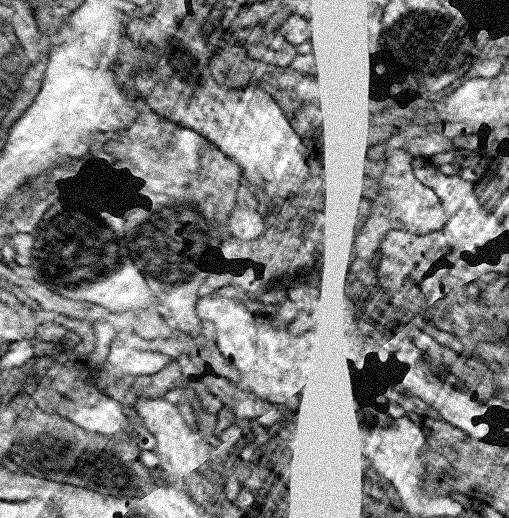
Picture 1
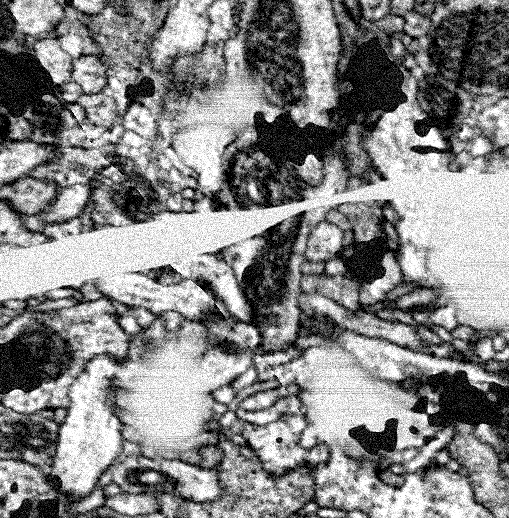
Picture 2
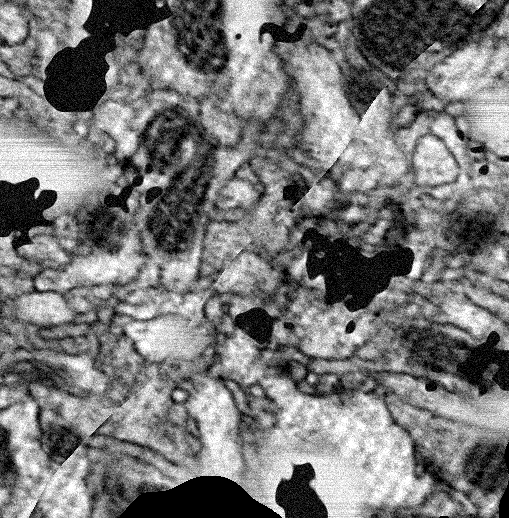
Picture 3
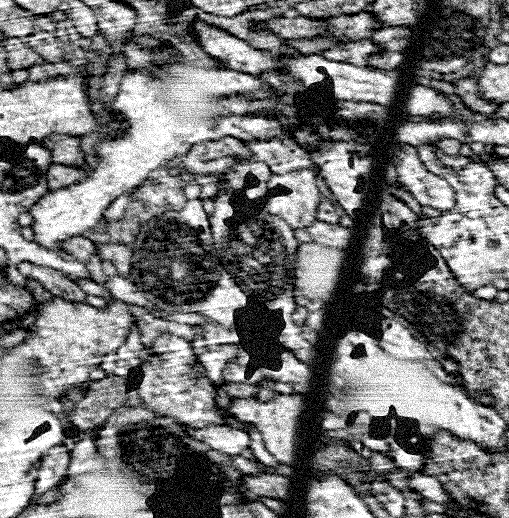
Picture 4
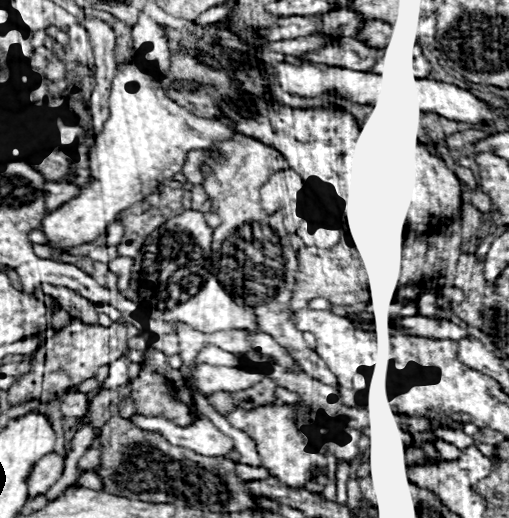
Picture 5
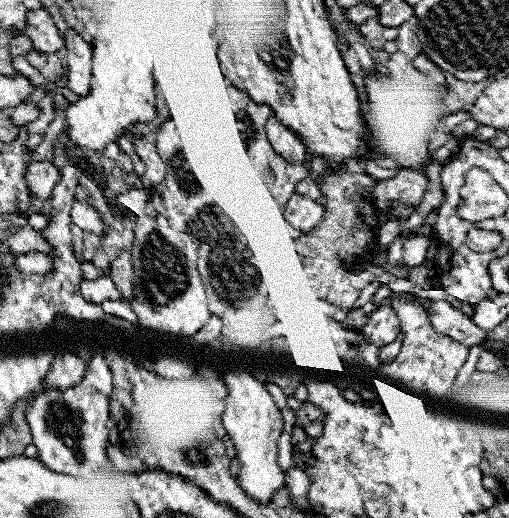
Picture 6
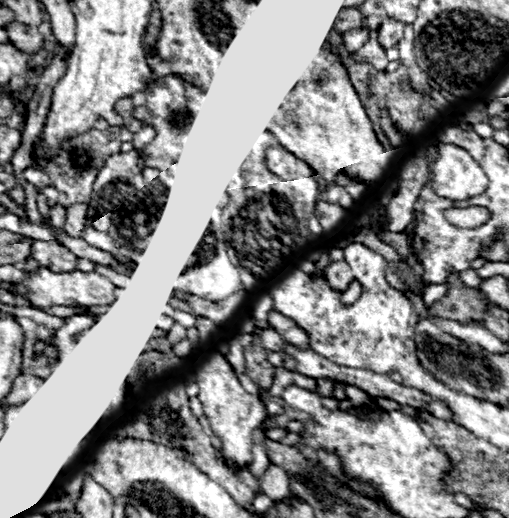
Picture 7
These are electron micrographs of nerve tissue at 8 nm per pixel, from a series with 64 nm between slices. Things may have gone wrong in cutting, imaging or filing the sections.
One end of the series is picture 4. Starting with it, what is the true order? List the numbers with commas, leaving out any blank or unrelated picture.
4, 5, 1, 7, 6, 3, 2

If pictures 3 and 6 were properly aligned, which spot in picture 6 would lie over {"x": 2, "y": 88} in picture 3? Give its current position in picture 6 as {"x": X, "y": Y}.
{"x": 38, "y": 100}

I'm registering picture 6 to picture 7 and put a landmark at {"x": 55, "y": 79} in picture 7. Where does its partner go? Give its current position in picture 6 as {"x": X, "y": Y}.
{"x": 68, "y": 105}

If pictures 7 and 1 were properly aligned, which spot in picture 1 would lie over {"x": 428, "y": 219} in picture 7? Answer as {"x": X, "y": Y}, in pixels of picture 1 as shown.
{"x": 392, "y": 256}

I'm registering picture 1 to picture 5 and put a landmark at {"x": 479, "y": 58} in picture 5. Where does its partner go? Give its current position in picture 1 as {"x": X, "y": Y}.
{"x": 418, "y": 58}

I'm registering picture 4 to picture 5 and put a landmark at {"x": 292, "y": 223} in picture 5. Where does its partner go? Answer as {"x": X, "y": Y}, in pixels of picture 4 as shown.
{"x": 300, "y": 219}

